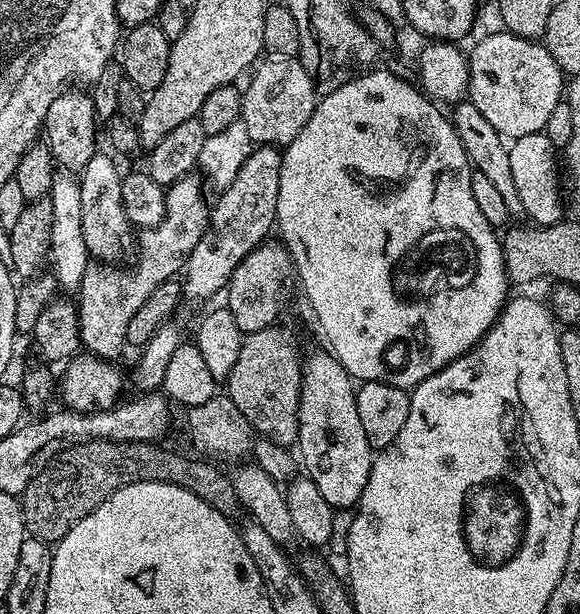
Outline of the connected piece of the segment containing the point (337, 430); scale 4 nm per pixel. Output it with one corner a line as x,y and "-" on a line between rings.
315,354
304,361
297,454
306,477
317,484
321,496
336,508
351,508
358,503
371,471
373,451
369,440
365,440
361,416
357,416
356,389
356,379
345,372
334,354

